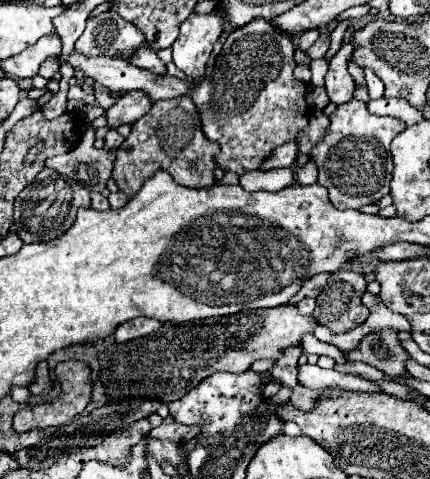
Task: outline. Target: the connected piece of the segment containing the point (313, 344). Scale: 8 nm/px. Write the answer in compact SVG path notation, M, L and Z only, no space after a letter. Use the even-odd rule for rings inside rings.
M304 334L301 345L303 349L309 354L329 356L337 363L347 363L344 353L341 352L336 346L321 342L320 340L316 339L313 334Z

